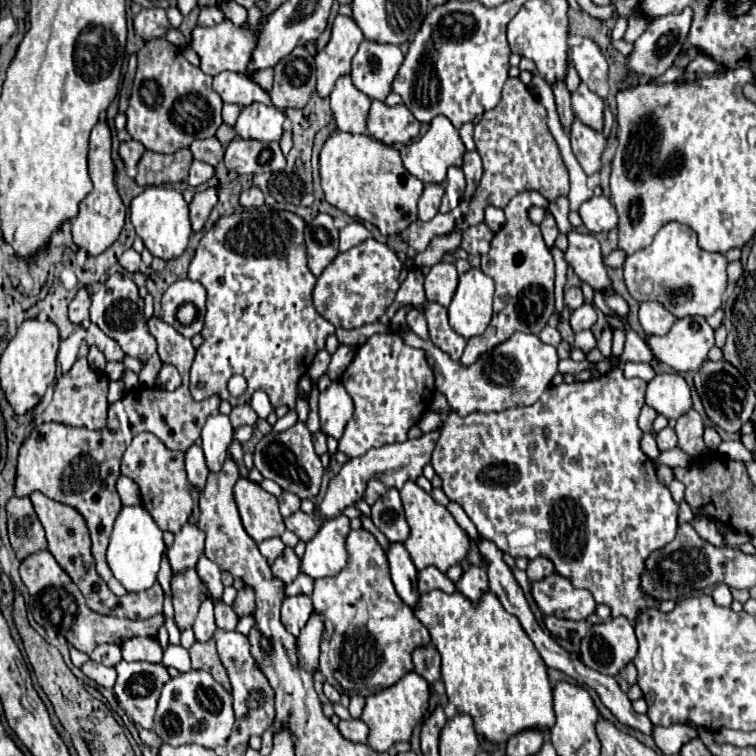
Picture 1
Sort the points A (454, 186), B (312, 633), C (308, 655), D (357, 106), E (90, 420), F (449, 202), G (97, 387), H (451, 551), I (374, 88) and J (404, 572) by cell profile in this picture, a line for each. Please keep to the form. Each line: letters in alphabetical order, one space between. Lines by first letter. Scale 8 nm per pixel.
A F
B C
D
E G
H
I
J

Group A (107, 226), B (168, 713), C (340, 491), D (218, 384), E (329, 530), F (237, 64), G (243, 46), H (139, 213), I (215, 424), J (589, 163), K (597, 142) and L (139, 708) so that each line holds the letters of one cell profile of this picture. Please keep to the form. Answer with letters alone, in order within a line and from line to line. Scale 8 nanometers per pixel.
A
B
C
D
E
F G
H
I
J K
L

